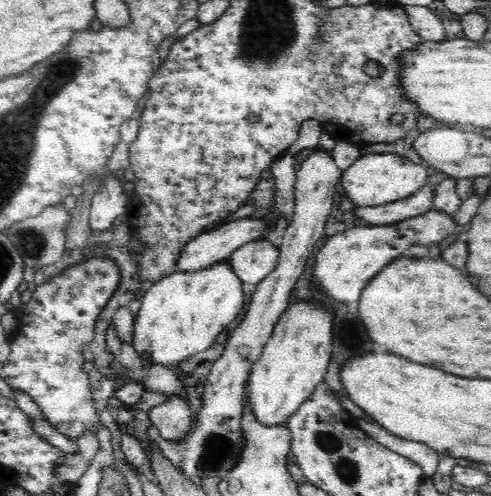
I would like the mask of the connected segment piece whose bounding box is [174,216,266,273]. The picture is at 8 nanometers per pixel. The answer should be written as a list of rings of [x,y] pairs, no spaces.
[[[250,216],[238,218],[238,220],[234,220],[234,222],[228,222],[195,236],[191,241],[188,241],[187,245],[182,249],[180,258],[178,258],[178,262],[176,262],[174,273],[196,272],[196,270],[202,270],[202,268],[208,268],[208,266],[212,266],[212,264],[218,264],[228,260],[229,255],[236,249],[247,245],[250,241],[260,238],[261,235],[266,232],[266,223],[264,223],[262,219],[263,217],[252,219]]]

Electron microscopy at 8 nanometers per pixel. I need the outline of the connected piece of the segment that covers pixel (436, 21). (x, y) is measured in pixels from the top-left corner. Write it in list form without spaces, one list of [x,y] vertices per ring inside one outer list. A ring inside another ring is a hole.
[[[403,6],[406,15],[408,16],[409,23],[412,28],[419,34],[422,41],[428,42],[428,40],[434,40],[434,42],[440,42],[440,40],[446,40],[446,30],[442,25],[441,18],[424,6]]]

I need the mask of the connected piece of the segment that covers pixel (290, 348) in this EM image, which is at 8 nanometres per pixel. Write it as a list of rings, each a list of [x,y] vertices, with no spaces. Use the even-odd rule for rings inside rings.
[[[299,300],[289,304],[276,322],[260,358],[250,369],[245,389],[247,404],[255,419],[264,426],[285,424],[310,398],[318,384],[324,382],[328,360],[332,356],[332,314],[314,302]]]

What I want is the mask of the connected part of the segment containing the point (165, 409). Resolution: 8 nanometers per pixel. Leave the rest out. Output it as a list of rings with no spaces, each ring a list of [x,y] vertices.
[[[169,395],[165,402],[148,412],[153,430],[170,441],[179,441],[189,431],[192,414],[188,399],[182,395]]]

